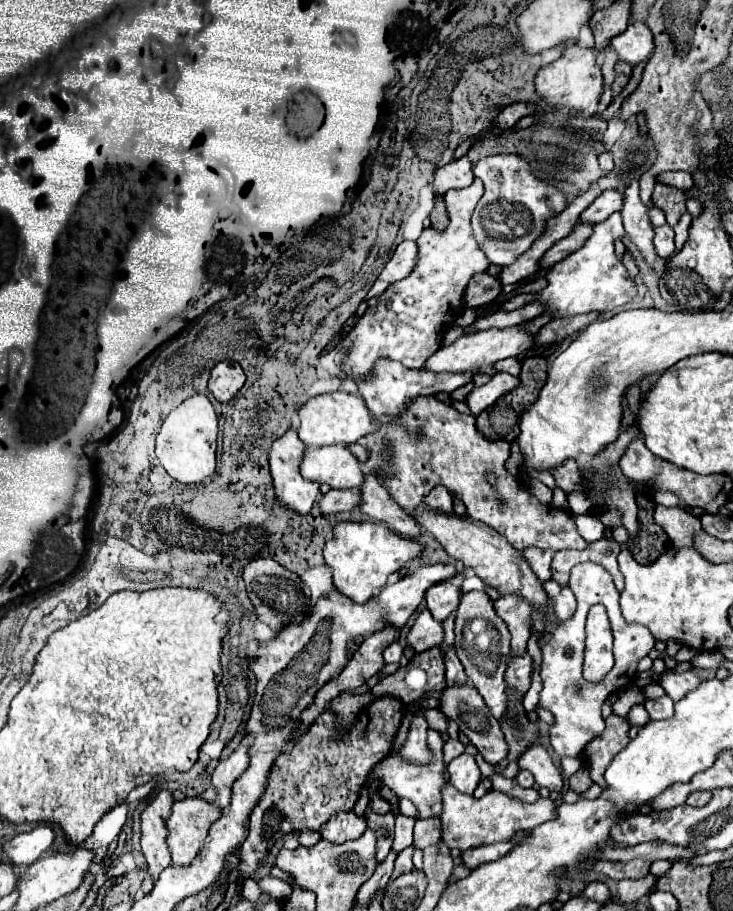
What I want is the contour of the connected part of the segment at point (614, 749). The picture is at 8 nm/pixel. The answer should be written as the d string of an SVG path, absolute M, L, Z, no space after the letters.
M610 715L604 719L606 727L600 735L596 735L592 741L586 743L582 755L584 755L584 765L590 771L590 779L600 785L602 789L606 789L606 781L604 781L604 771L610 765L612 757L616 753L620 753L630 737L630 723L626 717L618 717L618 715Z

